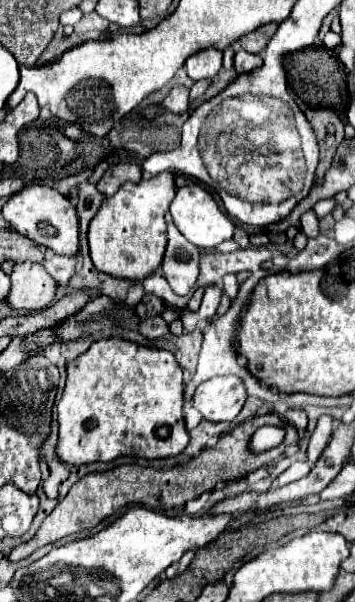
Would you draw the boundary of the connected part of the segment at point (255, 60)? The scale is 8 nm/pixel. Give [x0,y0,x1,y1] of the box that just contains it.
[235,50,261,74]

